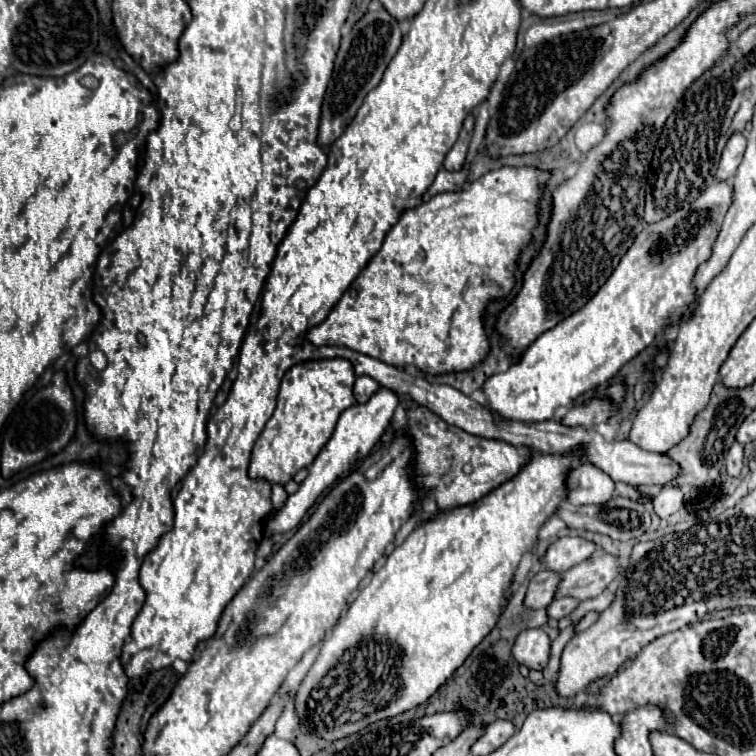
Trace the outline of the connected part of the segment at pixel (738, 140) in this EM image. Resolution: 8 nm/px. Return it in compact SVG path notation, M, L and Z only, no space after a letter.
M736 133L728 139L724 151L722 151L722 157L720 157L720 163L718 163L718 171L716 171L716 177L720 181L730 181L734 175L736 175L736 169L742 161L742 155L744 155L744 149L746 149L746 139Z

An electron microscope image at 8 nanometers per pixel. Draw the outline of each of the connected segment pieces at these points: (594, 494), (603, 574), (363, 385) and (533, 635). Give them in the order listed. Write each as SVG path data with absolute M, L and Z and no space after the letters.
M572 463L572 471L566 477L568 501L574 505L600 505L614 493L614 481L590 463Z
M602 553L598 557L592 557L564 573L560 573L560 583L556 587L556 597L576 597L576 599L588 599L602 593L602 589L618 577L616 569L616 557Z
M362 375L362 377L356 379L356 385L354 385L354 397L356 397L358 403L366 403L378 389L380 389L380 385L378 385L372 377Z
M526 629L522 631L514 645L512 645L512 657L526 665L528 669L544 669L550 655L550 639L542 629Z

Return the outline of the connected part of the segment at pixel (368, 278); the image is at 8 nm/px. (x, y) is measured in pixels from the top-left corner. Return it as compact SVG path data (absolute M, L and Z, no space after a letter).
M502 167L502 169L494 169L488 171L486 175L482 175L480 179L476 179L468 189L462 191L448 191L448 193L438 193L434 195L428 203L422 203L420 207L414 209L406 209L400 217L400 221L388 231L382 249L372 257L372 261L362 269L362 273L356 277L356 295L354 295L354 287L346 289L346 293L342 295L342 299L334 305L334 309L330 311L330 315L326 317L324 323L320 323L318 327L314 327L308 333L308 339L314 345L334 345L334 347L348 347L352 351L370 355L374 359L380 359L388 365L394 367L404 367L404 365L412 365L422 373L430 373L430 375L442 375L442 373L460 373L460 371L470 371L476 365L480 365L486 359L486 353L490 349L490 341L484 329L484 313L490 301L498 301L498 299L506 299L514 287L514 273L516 273L516 263L520 257L520 251L532 243L532 229L538 225L538 217L540 217L540 201L544 197L544 185L550 179L550 171L538 169L538 167Z

